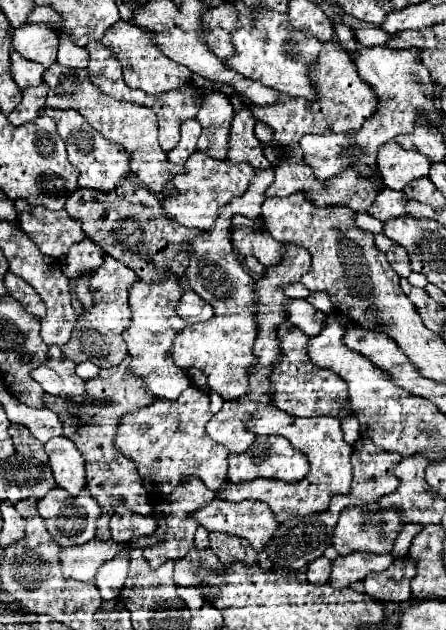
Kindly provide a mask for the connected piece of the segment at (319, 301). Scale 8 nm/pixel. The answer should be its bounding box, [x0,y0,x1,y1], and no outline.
[308,292,334,312]

